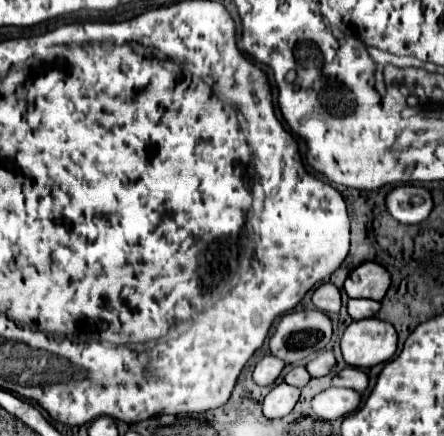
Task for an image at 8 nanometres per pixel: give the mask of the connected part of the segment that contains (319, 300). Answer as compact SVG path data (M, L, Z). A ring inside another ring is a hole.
M322 284L314 290L312 304L326 314L336 314L340 312L340 290L334 284Z

